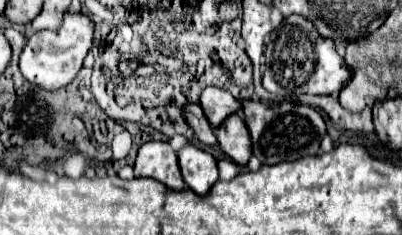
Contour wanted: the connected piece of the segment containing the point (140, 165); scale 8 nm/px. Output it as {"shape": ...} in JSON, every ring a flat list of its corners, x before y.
{"shape":[[148,141,138,149,134,163,136,177,152,177,174,191,184,189,178,155,166,141]]}

